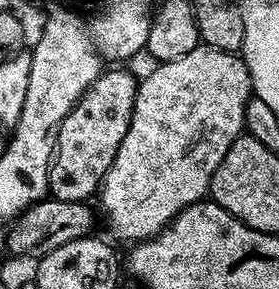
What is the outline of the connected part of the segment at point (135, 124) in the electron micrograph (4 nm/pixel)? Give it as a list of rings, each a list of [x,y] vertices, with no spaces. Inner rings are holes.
[[[201,46],[182,54],[182,58],[166,60],[136,86],[136,101],[126,136],[114,154],[110,170],[98,189],[102,220],[112,227],[113,241],[139,242],[157,236],[165,225],[182,210],[199,204],[209,195],[214,170],[226,158],[226,150],[244,132],[244,106],[252,92],[248,67],[235,52]]]

